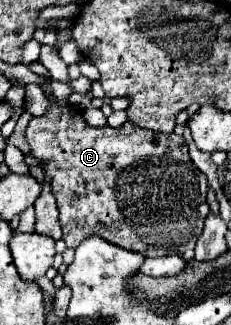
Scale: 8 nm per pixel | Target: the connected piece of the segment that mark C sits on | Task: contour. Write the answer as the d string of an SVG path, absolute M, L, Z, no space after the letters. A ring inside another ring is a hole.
M40 84L50 106L46 114L32 116L26 126L26 140L30 144L30 154L42 162L40 168L50 180L52 194L60 210L60 226L68 248L76 248L84 236L98 234L104 240L140 252L142 256L182 256L186 262L194 258L194 244L204 228L206 214L210 212L206 202L208 182L206 176L192 164L188 146L178 134L158 134L124 122L120 128L88 126L80 112L70 112L70 108L56 106L56 96L50 90L50 84ZM138 166L138 172L126 172L128 168Z

